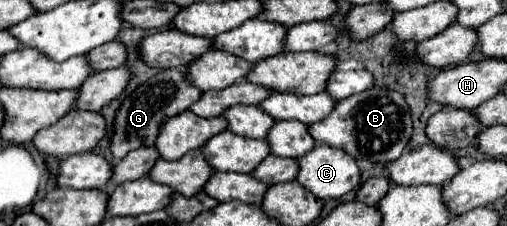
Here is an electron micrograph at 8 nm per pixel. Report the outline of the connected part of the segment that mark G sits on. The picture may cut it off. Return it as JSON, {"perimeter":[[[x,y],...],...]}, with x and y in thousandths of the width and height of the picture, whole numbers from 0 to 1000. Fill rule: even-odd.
{"perimeter":[[[331,305],[312,314],[300,350],[272,376],[268,403],[260,403],[241,465],[229,491],[225,518],[225,588],[217,606],[217,677],[225,704],[241,704],[252,668],[264,668],[272,650],[296,650],[304,642],[304,615],[312,597],[312,571],[331,535],[335,518],[347,518],[351,500],[367,491],[379,456],[394,438],[398,403],[379,385],[355,305]]]}

